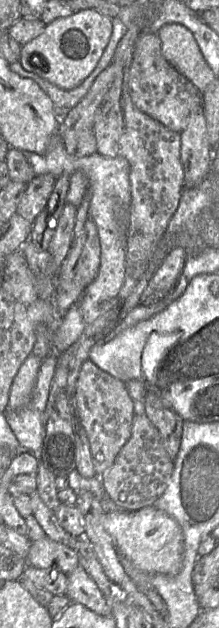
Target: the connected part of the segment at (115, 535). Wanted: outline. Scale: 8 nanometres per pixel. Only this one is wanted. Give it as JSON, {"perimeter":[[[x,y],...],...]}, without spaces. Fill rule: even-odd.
{"perimeter":[[[153,506],[137,511],[109,511],[103,517],[103,526],[112,537],[118,553],[135,568],[165,575],[176,575],[180,571],[184,549],[182,529],[164,511]]]}

